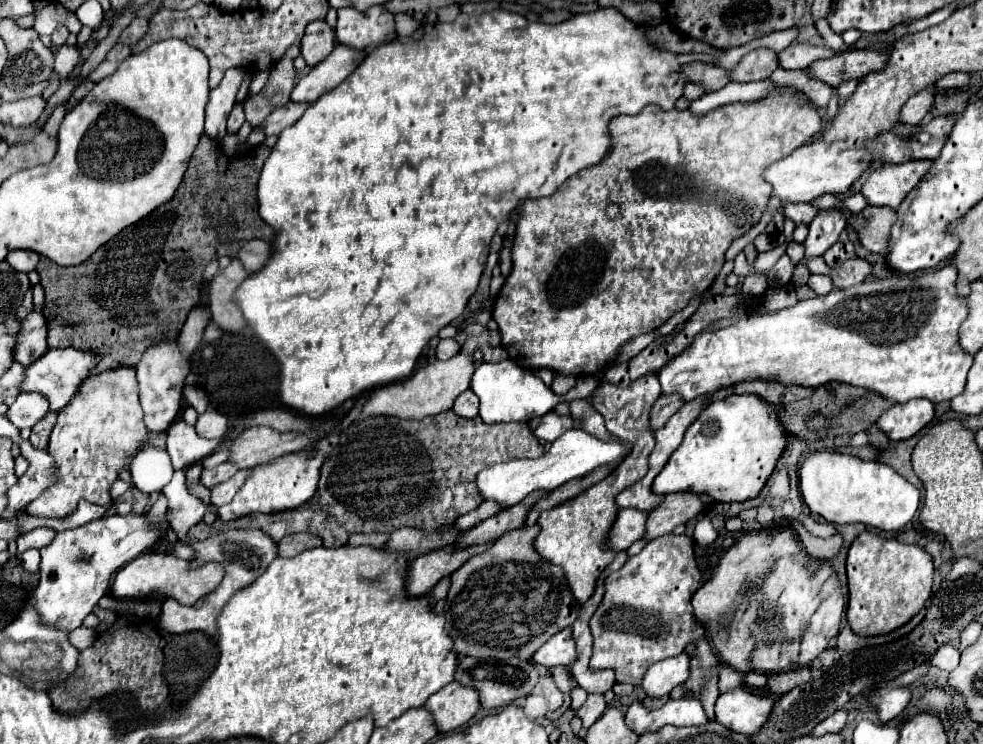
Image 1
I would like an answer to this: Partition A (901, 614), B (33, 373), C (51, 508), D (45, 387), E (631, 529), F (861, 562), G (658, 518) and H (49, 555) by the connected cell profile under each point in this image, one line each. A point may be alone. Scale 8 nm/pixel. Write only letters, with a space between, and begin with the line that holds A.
A F
B D
C
E
G
H

